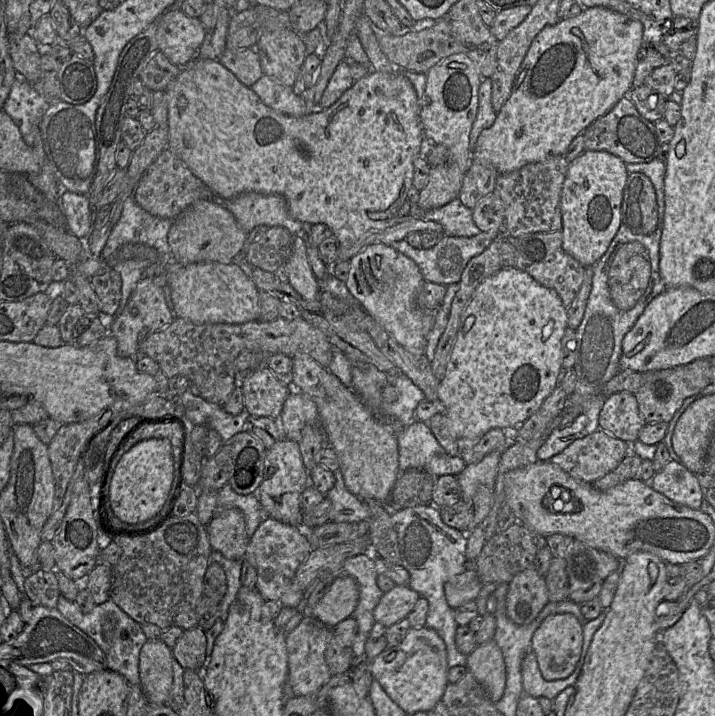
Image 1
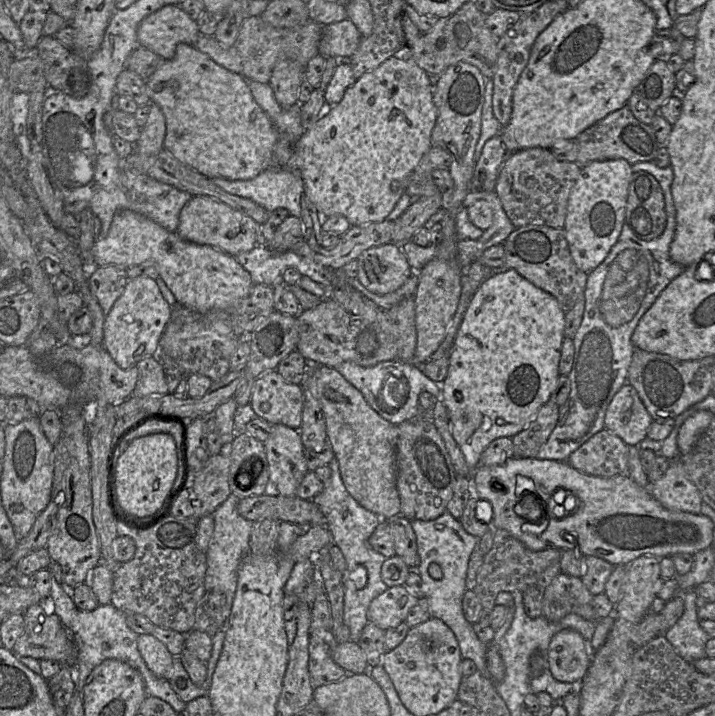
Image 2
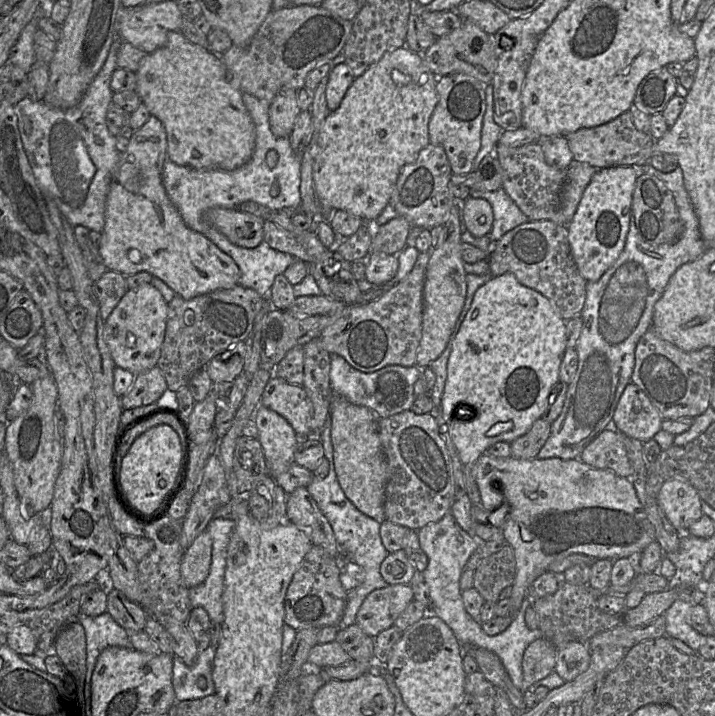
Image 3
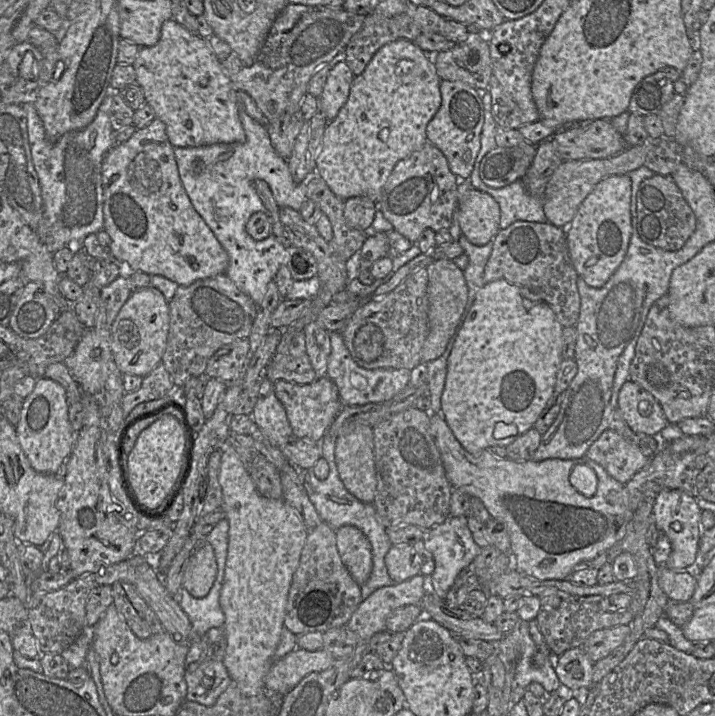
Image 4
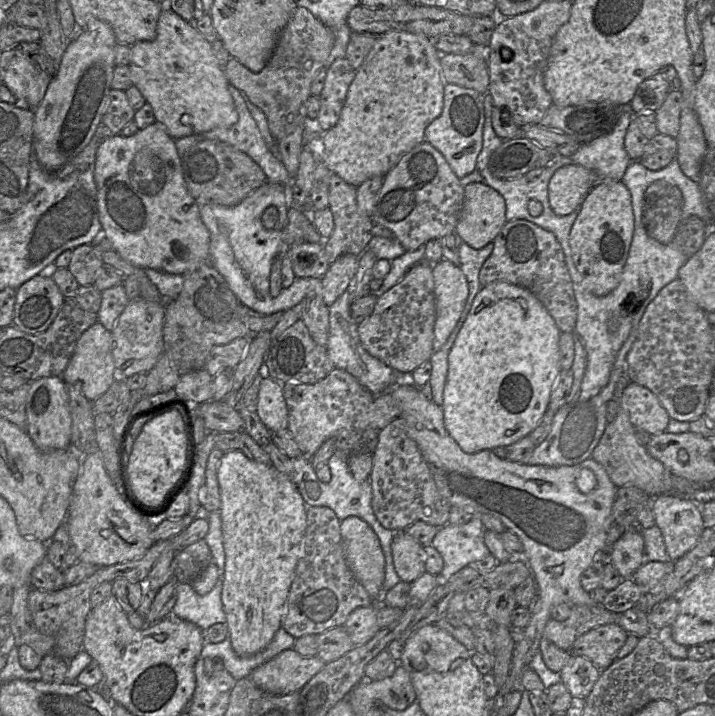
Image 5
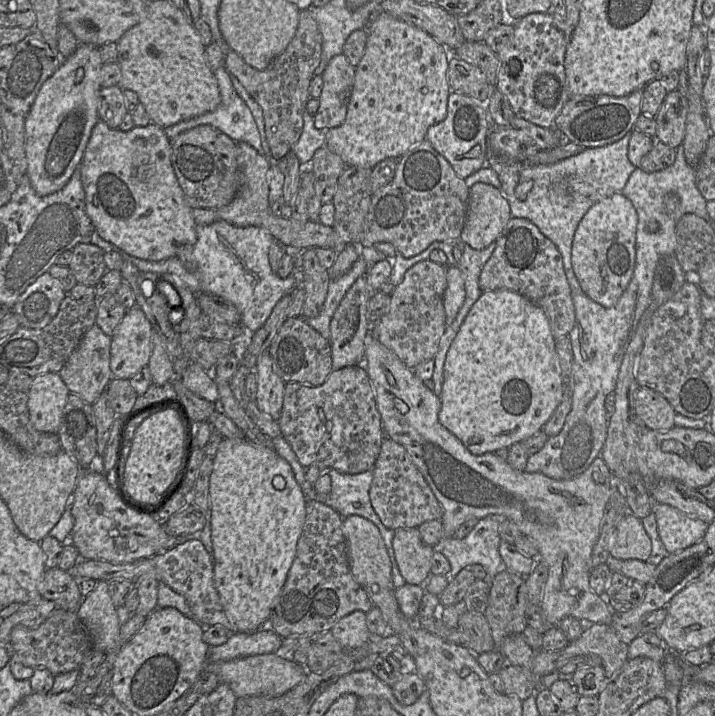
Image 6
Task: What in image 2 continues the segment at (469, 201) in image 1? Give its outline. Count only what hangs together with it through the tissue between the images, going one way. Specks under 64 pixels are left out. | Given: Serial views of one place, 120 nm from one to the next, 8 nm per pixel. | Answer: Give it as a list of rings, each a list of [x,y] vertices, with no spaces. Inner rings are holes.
[[[500,135],[489,139],[475,163],[471,179],[472,191],[494,191],[499,173],[504,163],[514,154],[509,150]]]

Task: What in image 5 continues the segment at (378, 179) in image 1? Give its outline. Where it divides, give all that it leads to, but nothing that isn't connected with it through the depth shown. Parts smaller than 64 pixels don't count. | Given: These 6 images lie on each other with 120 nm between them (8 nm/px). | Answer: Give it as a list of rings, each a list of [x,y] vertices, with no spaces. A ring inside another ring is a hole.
[[[164,7],[157,22],[156,38],[130,45],[130,76],[146,102],[153,109],[155,122],[162,125],[174,140],[204,133],[218,127],[228,128],[238,121],[238,113],[229,91],[229,81],[207,40],[194,26],[168,7]],[[388,31],[377,36],[376,41],[366,56],[362,65],[356,70],[355,77],[350,84],[347,96],[342,107],[340,117],[336,125],[329,130],[323,132],[320,138],[317,154],[319,159],[329,168],[330,171],[337,174],[347,183],[358,187],[365,180],[373,176],[385,176],[399,161],[399,159],[410,152],[414,147],[425,141],[426,127],[437,117],[440,116],[444,104],[444,86],[446,82],[442,77],[442,69],[440,64],[441,54],[434,47],[432,40],[422,35],[413,34],[406,31]]]

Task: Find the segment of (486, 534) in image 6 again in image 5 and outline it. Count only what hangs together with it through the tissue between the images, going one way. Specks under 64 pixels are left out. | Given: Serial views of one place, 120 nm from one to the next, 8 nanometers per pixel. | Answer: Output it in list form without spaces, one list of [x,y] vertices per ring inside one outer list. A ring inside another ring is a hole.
[[[478,516],[466,524],[448,523],[438,529],[431,543],[444,561],[443,569],[437,575],[438,583],[447,583],[456,572],[467,567],[471,562],[491,554],[484,543],[485,531]]]

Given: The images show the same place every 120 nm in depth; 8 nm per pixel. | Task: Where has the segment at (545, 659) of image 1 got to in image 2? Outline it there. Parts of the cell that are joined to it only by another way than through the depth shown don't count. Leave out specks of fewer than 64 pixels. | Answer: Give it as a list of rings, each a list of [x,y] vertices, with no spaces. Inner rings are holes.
[[[572,629],[556,633],[547,649],[548,669],[558,681],[581,681],[590,661],[589,641]]]

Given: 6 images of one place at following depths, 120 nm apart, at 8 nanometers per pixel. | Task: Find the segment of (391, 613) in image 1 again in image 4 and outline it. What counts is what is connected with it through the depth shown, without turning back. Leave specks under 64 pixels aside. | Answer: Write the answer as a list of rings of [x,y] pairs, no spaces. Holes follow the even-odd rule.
[[[421,573],[404,582],[381,587],[359,604],[346,625],[358,635],[360,641],[367,641],[386,630],[386,619],[395,609],[420,605],[428,590],[428,577]]]

